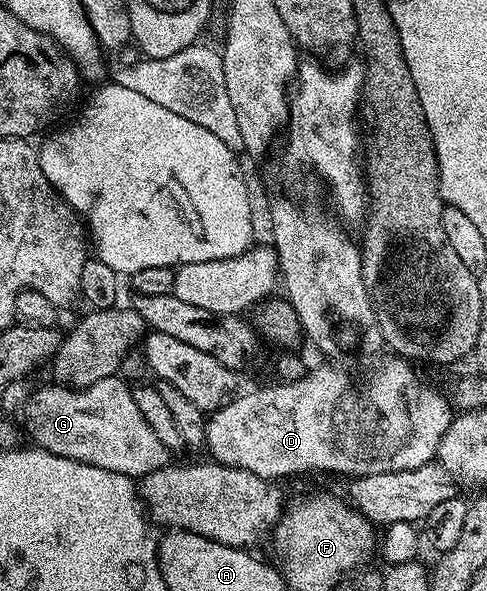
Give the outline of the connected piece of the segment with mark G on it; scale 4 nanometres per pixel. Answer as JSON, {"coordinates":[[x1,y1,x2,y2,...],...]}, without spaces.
{"coordinates":[[112,376,97,380,97,384,72,389,70,386,50,384,26,395,27,407,23,410,23,418,27,421,27,434,38,449,48,450,57,456,65,456,69,460,77,460,85,464,93,464,97,468,109,468,109,472,124,474,127,478,138,480,149,472,157,472,157,468,168,465,169,452,153,428,145,424,145,416,137,412,137,404,133,404,131,386,123,378]]}

